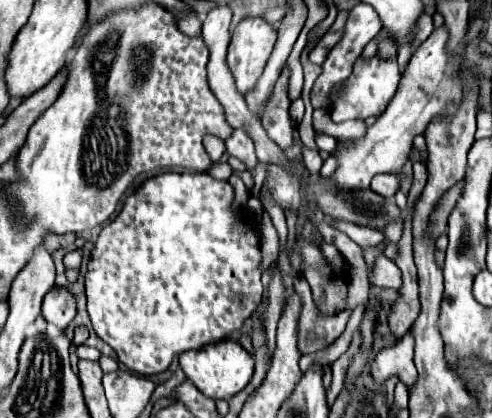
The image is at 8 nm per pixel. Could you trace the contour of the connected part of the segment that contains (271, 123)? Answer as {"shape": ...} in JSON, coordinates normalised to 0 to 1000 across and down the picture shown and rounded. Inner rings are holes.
{"shape":[[[581,153],[581,163],[573,167],[573,182],[565,187],[557,220],[545,239],[541,268],[533,278],[533,306],[541,311],[545,330],[557,335],[569,354],[585,354],[602,335],[602,311],[585,292],[585,254],[589,254],[589,239],[581,234],[585,191],[589,191],[589,158]]]}

